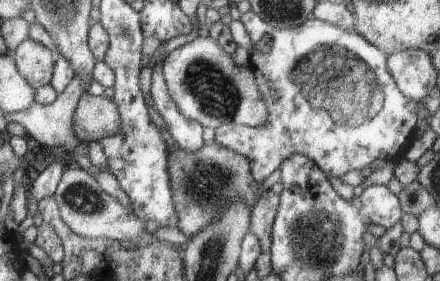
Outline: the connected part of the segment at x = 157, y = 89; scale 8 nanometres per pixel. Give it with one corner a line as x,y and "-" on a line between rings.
160,64
153,68
151,79
152,105
156,105
158,113
162,116
168,133
172,136
176,146
180,146
186,151
193,152
202,147
202,128
198,122
192,122
178,109
178,106
170,97
167,83
165,82

